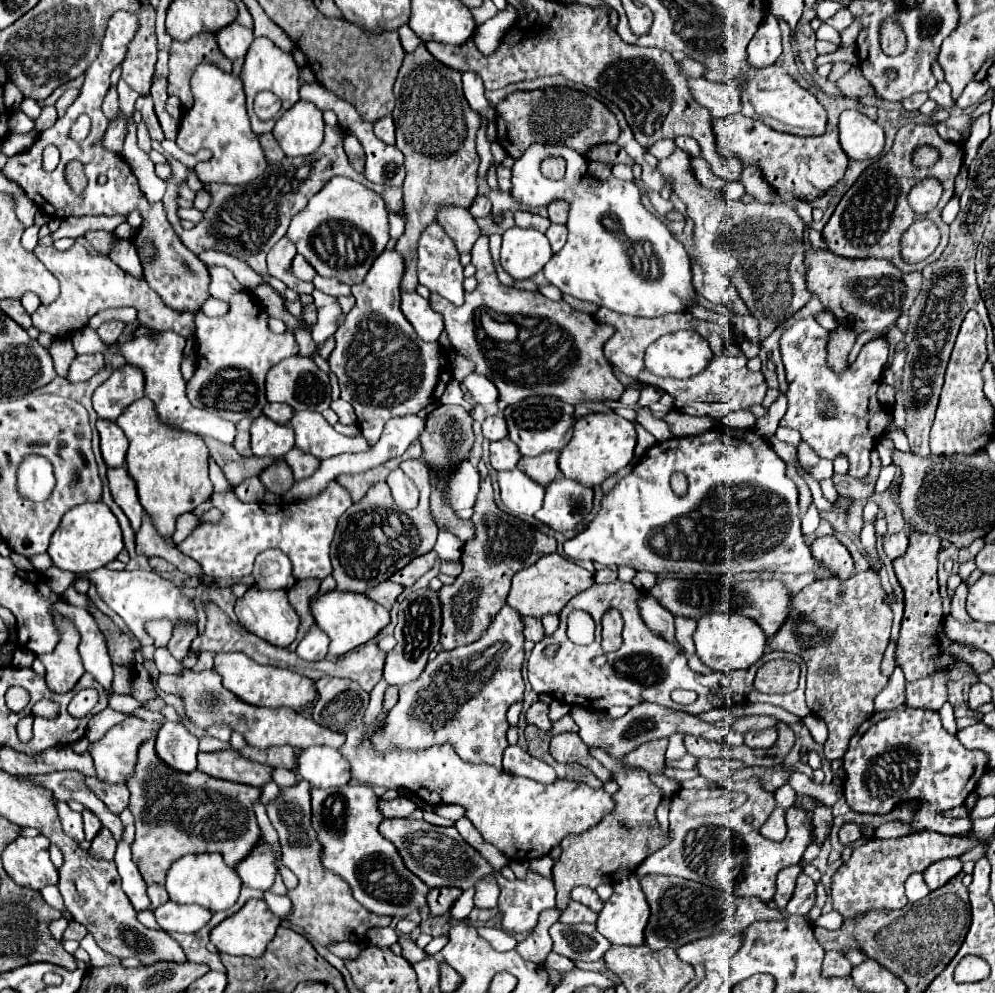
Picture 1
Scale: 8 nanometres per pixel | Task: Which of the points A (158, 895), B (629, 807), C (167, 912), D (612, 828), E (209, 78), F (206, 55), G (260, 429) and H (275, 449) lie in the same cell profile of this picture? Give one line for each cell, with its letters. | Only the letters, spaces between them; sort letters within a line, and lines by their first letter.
A
B D
C
E
F
G H

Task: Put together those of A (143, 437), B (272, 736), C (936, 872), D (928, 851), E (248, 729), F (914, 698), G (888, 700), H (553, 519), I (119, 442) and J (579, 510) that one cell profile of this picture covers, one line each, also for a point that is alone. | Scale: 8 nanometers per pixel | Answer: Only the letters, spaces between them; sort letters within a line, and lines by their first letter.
A
B E
C
D
F
G
H J
I

